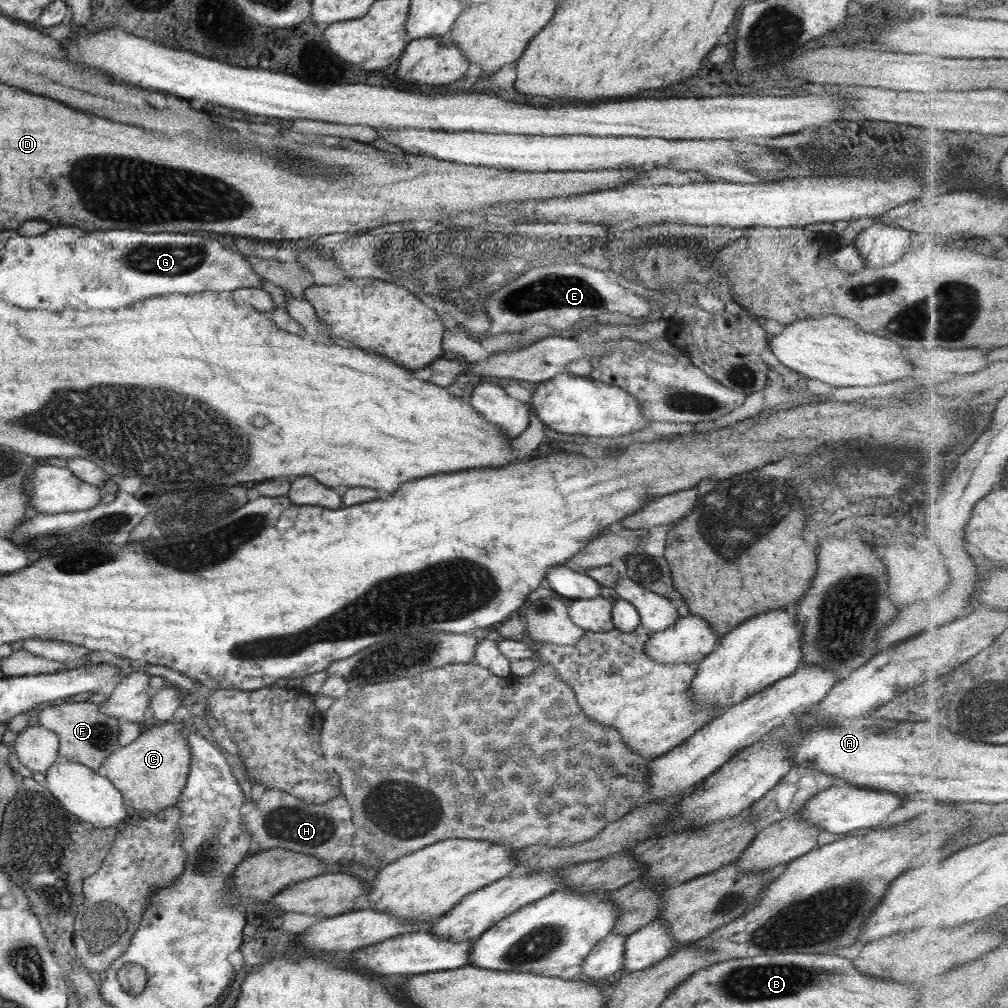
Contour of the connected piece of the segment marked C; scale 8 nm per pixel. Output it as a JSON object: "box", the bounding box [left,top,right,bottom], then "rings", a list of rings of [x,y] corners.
{"box":[101,719,191,814],"rings":[[[187,719],[148,723],[134,741],[119,746],[103,760],[101,767],[105,769],[105,776],[121,793],[125,804],[147,814],[174,806],[189,772],[189,747],[184,738],[189,730],[191,725]]]}

